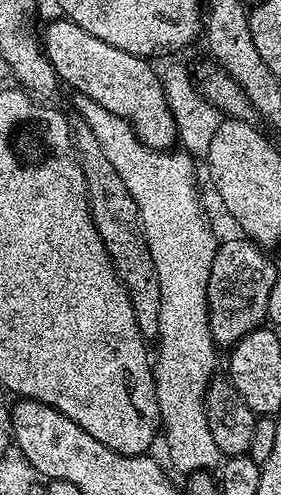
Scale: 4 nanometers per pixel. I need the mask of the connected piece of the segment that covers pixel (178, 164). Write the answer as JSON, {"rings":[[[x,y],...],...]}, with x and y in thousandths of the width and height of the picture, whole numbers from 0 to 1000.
{"rings":[[[278,194],[260,202],[267,218],[278,220],[274,236],[295,238],[327,259],[327,275],[342,275],[356,307],[399,329],[399,339],[413,339],[427,364],[441,364],[441,380],[456,380],[470,404],[484,404],[512,477],[527,485],[527,509],[541,509],[541,533],[555,533],[555,558],[569,566],[569,663],[555,685],[562,723],[555,715],[541,745],[569,869],[584,885],[591,877],[591,917],[605,923],[609,937],[651,962],[758,952],[779,939],[783,911],[765,885],[754,883],[754,865],[740,865],[733,786],[765,762],[762,737],[776,731],[779,709],[747,675],[740,574],[754,525],[776,507],[783,481],[762,475],[762,465],[705,410],[705,376],[690,370],[694,321],[662,307],[619,311],[623,307],[527,299],[484,275],[477,257],[459,255],[427,234],[402,234],[399,226],[384,226],[384,218],[356,218],[356,210],[320,198]]]}

